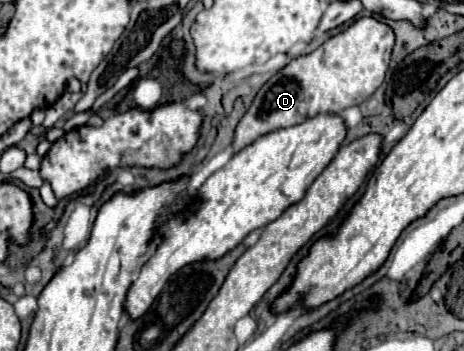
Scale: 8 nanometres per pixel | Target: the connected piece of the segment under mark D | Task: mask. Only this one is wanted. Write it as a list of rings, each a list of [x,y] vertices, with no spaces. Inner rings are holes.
[[[362,16],[344,32],[334,34],[322,46],[306,56],[294,58],[276,72],[256,94],[252,106],[240,120],[234,136],[234,150],[242,150],[262,134],[294,126],[320,112],[342,112],[348,106],[364,102],[384,82],[394,48],[394,32],[388,24]]]

